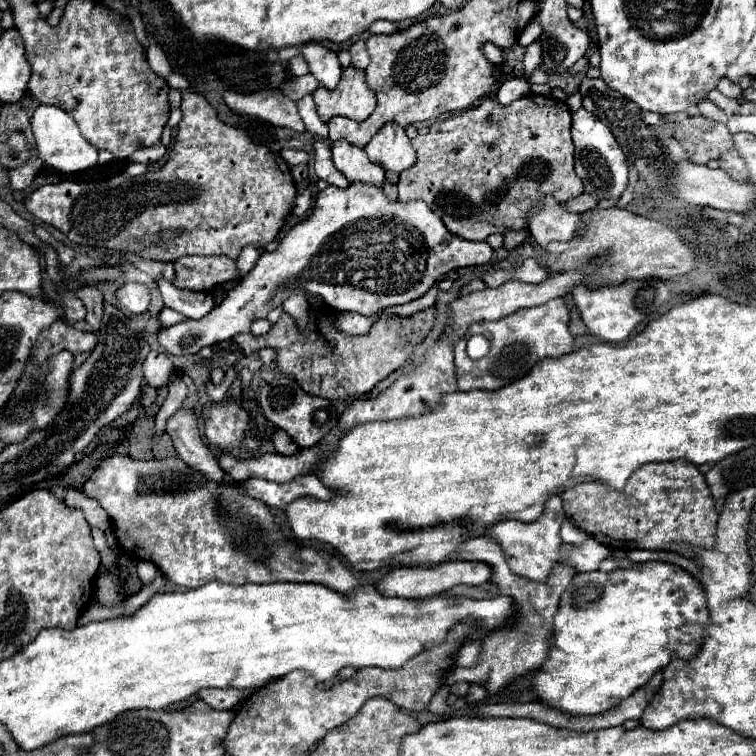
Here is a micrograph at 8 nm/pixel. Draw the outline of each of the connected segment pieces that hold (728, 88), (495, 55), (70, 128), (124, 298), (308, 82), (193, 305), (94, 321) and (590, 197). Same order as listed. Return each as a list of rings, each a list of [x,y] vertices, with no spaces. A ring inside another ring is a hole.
[[[726,77],[720,80],[717,89],[728,98],[737,99],[741,95],[740,86],[738,84],[731,82]]]
[[[486,44],[486,46],[484,46],[484,54],[486,54],[496,66],[502,66],[502,64],[506,62],[504,52],[502,52],[498,46],[494,46],[494,44]]]
[[[46,104],[38,106],[32,116],[32,130],[34,130],[38,154],[44,160],[44,164],[48,164],[50,168],[64,172],[64,174],[72,174],[72,172],[80,172],[80,170],[96,166],[96,162],[98,162],[96,146],[92,146],[80,134],[80,128],[76,126],[74,118],[68,112],[64,112],[62,108],[46,106]]]
[[[122,284],[116,290],[116,298],[134,314],[142,314],[150,302],[150,290],[144,284]]]
[[[312,74],[294,76],[294,100],[298,102],[302,96],[312,94],[318,86],[320,86],[320,82],[316,82],[316,78]]]
[[[158,274],[156,278],[158,290],[162,294],[162,300],[168,308],[184,314],[186,318],[202,318],[204,314],[208,314],[214,308],[212,296],[206,292],[190,292],[190,290],[180,290],[174,288],[172,282],[168,282],[162,274]]]
[[[80,284],[76,288],[76,294],[78,298],[84,302],[88,314],[86,314],[86,322],[94,328],[94,332],[98,334],[100,330],[100,320],[102,320],[102,304],[104,304],[104,298],[102,298],[102,290],[96,286],[96,284]]]
[[[584,192],[584,194],[580,194],[580,196],[572,198],[572,200],[568,200],[568,202],[564,204],[564,208],[570,210],[570,212],[582,214],[582,212],[586,212],[586,210],[592,210],[596,204],[598,204],[598,198],[596,198],[594,194]]]

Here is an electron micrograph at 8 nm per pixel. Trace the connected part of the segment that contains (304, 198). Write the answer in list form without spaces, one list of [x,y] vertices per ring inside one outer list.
[[[308,186],[304,192],[300,192],[300,194],[294,198],[294,208],[292,208],[292,212],[294,212],[296,216],[304,216],[304,214],[310,210],[310,206],[312,206],[312,188]]]

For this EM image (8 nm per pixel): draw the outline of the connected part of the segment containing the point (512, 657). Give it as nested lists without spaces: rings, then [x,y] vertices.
[[[480,536],[480,538],[470,538],[464,544],[458,546],[456,550],[458,560],[478,560],[478,562],[488,562],[492,566],[492,582],[498,584],[500,594],[510,596],[514,600],[516,606],[516,620],[512,622],[512,626],[508,626],[508,630],[498,630],[496,634],[488,634],[488,638],[484,638],[482,644],[482,654],[480,654],[480,664],[474,668],[454,668],[450,672],[450,676],[446,678],[446,684],[454,684],[454,682],[478,682],[482,686],[486,686],[486,690],[490,694],[502,690],[506,684],[510,684],[514,678],[538,670],[546,656],[548,656],[548,648],[552,644],[552,620],[554,614],[558,612],[558,602],[560,602],[560,594],[570,586],[576,570],[568,564],[560,564],[554,568],[552,576],[548,578],[548,582],[532,582],[526,578],[520,578],[518,574],[512,574],[510,566],[506,564],[504,552],[500,550],[500,544],[494,538],[488,536]]]

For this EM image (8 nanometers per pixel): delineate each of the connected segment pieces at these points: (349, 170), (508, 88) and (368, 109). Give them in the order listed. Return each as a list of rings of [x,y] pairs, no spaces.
[[[338,140],[332,144],[332,158],[336,168],[350,180],[350,182],[366,182],[374,186],[382,186],[386,176],[384,168],[376,166],[368,160],[364,148],[352,146],[346,140]]]
[[[510,78],[498,88],[496,98],[500,104],[510,104],[528,92],[530,92],[530,84],[524,78]]]
[[[346,68],[336,90],[318,88],[314,92],[314,102],[324,122],[334,116],[364,122],[376,108],[376,96],[366,84],[364,70],[358,68]]]

